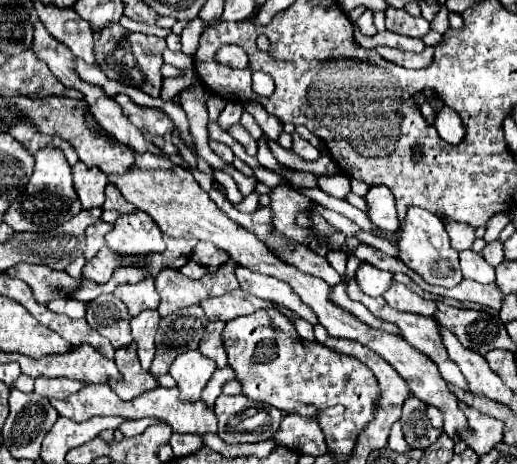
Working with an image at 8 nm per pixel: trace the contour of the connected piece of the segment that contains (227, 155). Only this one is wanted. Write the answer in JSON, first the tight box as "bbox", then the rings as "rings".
{"bbox":[209,141,233,163],"rings":[[[209,141],[209,147],[223,159],[223,161],[227,161],[227,163],[231,163],[233,161],[233,151],[227,147],[227,145],[223,145],[223,143],[219,143],[219,141]]]}

